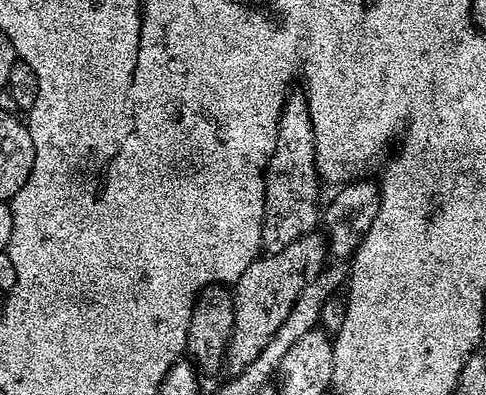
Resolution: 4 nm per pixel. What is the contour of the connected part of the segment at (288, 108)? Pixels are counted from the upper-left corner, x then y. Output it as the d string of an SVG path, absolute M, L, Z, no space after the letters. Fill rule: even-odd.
M290 93L277 122L275 149L265 169L265 207L261 229L261 244L265 254L279 253L285 246L318 229L317 188L321 180L316 159L314 126L311 124L308 99L304 93Z

